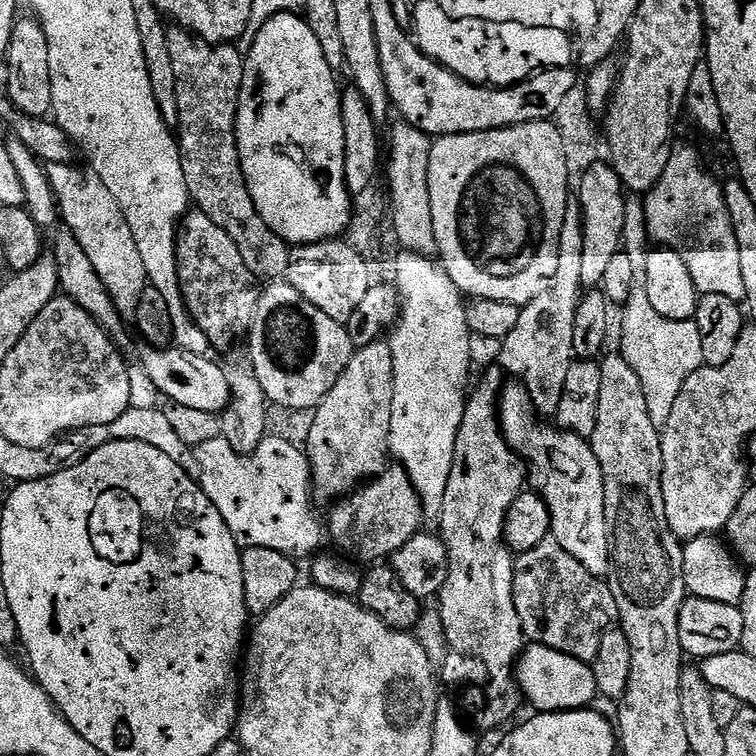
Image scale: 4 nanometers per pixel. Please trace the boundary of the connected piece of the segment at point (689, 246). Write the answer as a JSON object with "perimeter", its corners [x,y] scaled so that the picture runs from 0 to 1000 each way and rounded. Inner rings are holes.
{"perimeter":[[[899,189],[890,194],[886,214],[881,225],[876,225],[876,235],[870,235],[868,245],[851,261],[852,296],[857,300],[857,312],[864,317],[864,324],[894,333],[897,341],[907,347],[907,357],[913,357],[913,368],[918,368],[918,378],[927,392],[955,389],[955,394],[984,399],[987,373],[981,368],[981,336],[976,315],[971,315],[971,294],[966,294],[966,278],[960,278],[954,239],[947,239],[930,222],[930,217],[931,212],[923,197]]]}

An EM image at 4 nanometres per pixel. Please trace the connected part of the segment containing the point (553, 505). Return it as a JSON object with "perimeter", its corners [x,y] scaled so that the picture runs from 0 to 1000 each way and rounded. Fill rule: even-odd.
{"perimeter":[[[672,507],[677,508],[668,511],[667,525],[659,529],[659,560],[668,585],[696,615],[696,635],[702,649],[710,651],[728,675],[729,713],[737,714],[749,733],[759,733],[780,759],[803,763],[810,750],[810,730],[804,726],[799,628],[791,606],[786,606],[782,586],[771,577],[716,558],[692,508]]]}

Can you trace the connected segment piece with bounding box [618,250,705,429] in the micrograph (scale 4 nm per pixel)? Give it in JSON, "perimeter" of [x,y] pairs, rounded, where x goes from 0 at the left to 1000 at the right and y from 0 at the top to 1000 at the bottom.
{"perimeter":[[[843,332],[839,339],[839,384],[831,401],[824,403],[825,425],[820,429],[819,470],[839,484],[839,495],[849,500],[849,521],[854,521],[854,542],[860,542],[860,553],[865,563],[877,567],[878,560],[886,553],[886,542],[892,542],[892,530],[913,500],[926,487],[933,485],[929,474],[929,442],[923,442],[919,422],[888,423],[876,421],[870,410],[860,399],[852,380],[854,378],[854,341],[857,333]]]}

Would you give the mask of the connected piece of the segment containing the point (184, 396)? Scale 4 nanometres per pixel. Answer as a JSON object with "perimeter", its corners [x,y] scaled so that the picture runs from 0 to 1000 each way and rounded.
{"perimeter":[[[190,458],[187,462],[183,479],[190,485],[193,495],[198,495],[198,505],[209,511],[212,522],[218,530],[246,537],[247,541],[270,542],[280,549],[302,541],[302,534],[307,530],[302,495],[295,485],[290,487],[280,478],[279,470],[251,468],[231,458],[216,460]]]}

